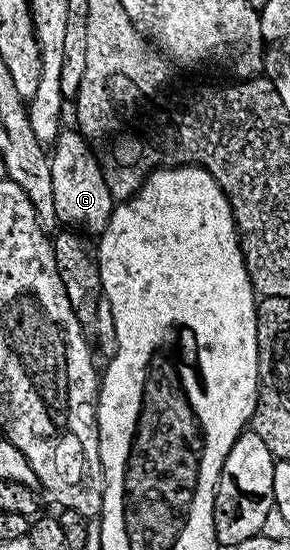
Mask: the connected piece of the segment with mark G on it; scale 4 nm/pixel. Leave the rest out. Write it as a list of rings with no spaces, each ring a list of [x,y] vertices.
[[[61,131],[53,143],[49,159],[58,221],[73,228],[86,230],[88,233],[104,233],[105,226],[115,209],[115,199],[111,196],[106,181],[103,180],[101,165],[98,164],[93,150],[80,131]]]

